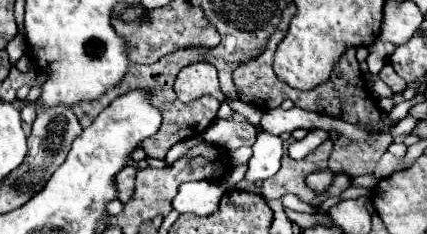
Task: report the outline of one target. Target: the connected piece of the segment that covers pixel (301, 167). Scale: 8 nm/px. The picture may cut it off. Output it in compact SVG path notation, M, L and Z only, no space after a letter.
M326 140L322 142L316 150L312 150L306 158L302 160L294 160L294 158L282 158L282 166L280 170L262 182L260 186L260 194L268 200L278 200L284 194L294 194L298 200L310 204L310 206L320 206L322 202L326 202L332 196L338 196L340 192L344 192L350 186L350 178L344 174L338 174L332 182L332 186L328 188L328 192L324 194L316 194L312 192L306 184L304 178L312 172L324 170L328 168L328 156L332 152L332 142Z

